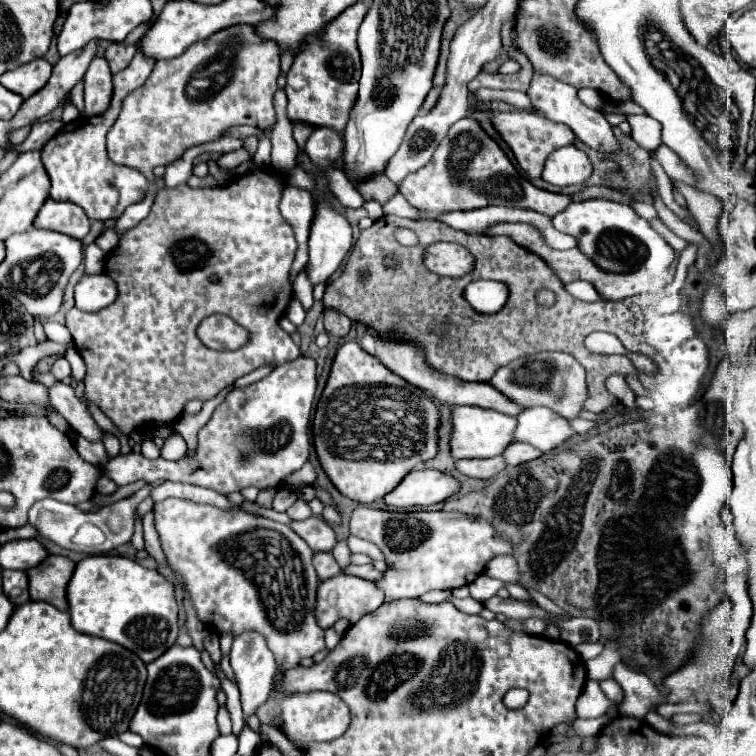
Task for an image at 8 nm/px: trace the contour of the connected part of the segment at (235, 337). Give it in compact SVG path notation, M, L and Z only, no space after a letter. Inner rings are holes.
M227 316L205 318L197 328L197 336L211 350L237 350L247 342L245 330Z

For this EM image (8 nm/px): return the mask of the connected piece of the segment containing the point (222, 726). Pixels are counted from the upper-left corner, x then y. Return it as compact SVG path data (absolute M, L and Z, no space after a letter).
M219 706L219 714L217 714L217 724L219 724L219 732L221 734L231 734L231 718L225 706Z

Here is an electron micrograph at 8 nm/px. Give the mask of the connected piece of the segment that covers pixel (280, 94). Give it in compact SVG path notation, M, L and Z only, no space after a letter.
M277 90L273 96L273 106L277 112L277 124L275 124L273 134L271 134L271 142L273 142L271 164L281 172L291 170L297 164L297 154L299 154L297 142L291 136L293 130L291 130L291 120L287 118L287 112L285 112L285 104L287 104L285 92Z

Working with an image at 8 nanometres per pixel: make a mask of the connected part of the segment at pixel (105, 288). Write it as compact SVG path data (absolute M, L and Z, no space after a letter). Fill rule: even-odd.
M85 274L75 284L75 306L85 312L97 312L117 298L117 286L105 274Z

